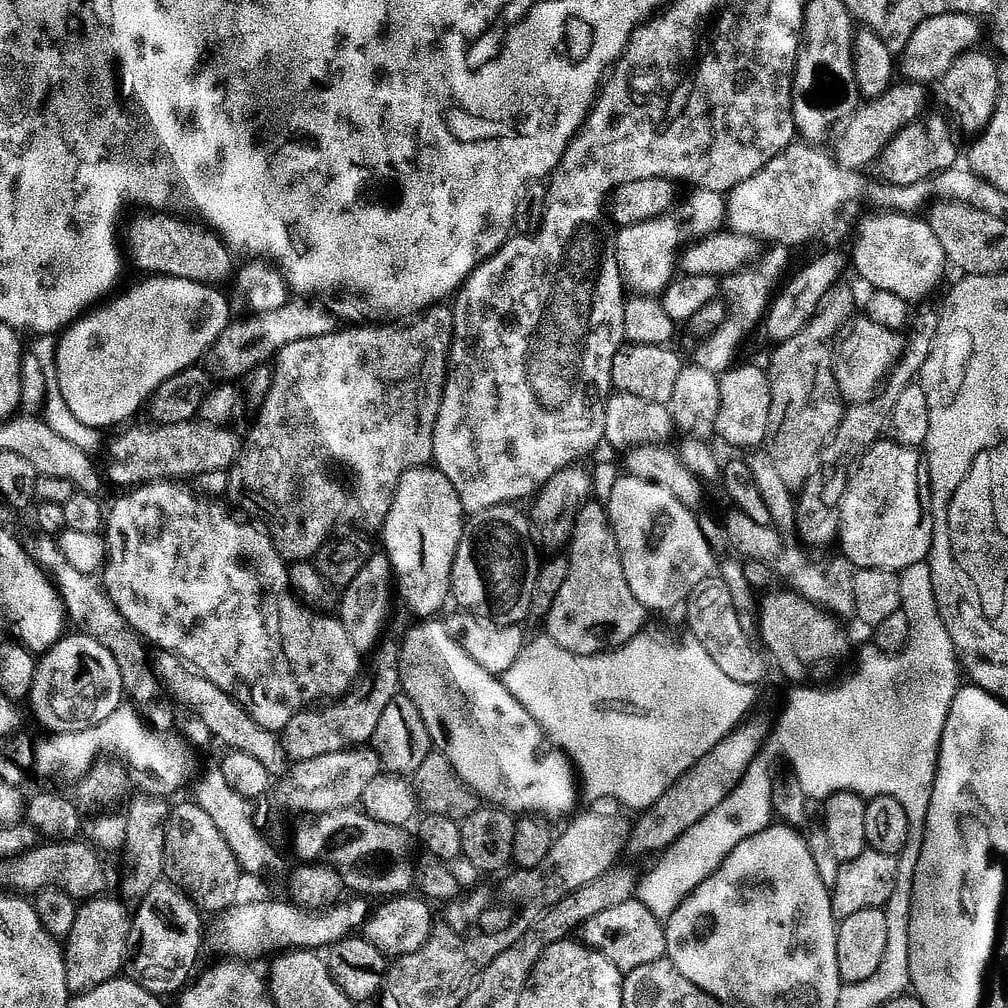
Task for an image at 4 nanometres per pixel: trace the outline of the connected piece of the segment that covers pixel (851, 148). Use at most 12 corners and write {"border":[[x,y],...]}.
{"border":[[902,82],[861,105],[836,137],[843,167],[864,170],[915,123],[923,84]]}

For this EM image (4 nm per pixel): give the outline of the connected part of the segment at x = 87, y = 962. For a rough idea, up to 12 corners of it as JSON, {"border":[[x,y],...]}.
{"border":[[81,903],[66,937],[68,991],[117,979],[130,956],[130,912]]}

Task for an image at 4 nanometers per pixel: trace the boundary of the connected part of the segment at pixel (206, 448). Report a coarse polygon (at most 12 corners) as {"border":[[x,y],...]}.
{"border":[[215,423],[156,424],[108,448],[128,486],[227,473],[242,440]]}

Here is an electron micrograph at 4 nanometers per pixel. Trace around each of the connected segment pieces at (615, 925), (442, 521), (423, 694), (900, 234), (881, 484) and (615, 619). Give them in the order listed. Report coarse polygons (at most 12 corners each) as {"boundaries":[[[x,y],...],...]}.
{"boundaries":[[[638,899],[589,919],[583,943],[625,974],[668,954],[662,920]],[[435,467],[405,472],[382,529],[416,618],[452,595],[466,513]],[[447,623],[398,659],[435,751],[489,805],[566,815],[573,765]],[[888,210],[850,260],[869,289],[915,302],[939,286],[930,225]],[[881,439],[840,503],[853,569],[925,563],[926,460]],[[603,503],[581,509],[548,639],[599,656],[645,631]]]}

